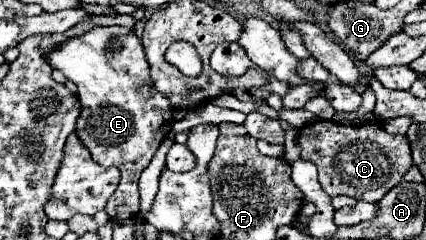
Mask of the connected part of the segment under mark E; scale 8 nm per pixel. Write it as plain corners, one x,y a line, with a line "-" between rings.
96,26
82,36
64,40
60,46
48,50
44,58
78,88
76,96
82,108
76,134
90,150
92,160
102,166
116,166
122,174
120,186
106,204
108,216
112,220
136,216
138,178
150,164
160,142
172,132
174,108
170,100
152,86
150,66
134,28

